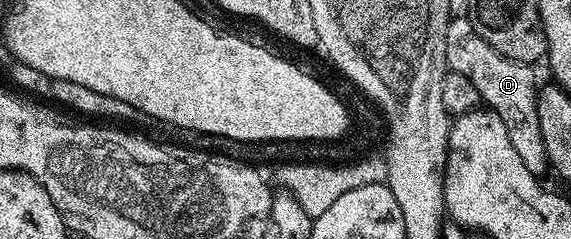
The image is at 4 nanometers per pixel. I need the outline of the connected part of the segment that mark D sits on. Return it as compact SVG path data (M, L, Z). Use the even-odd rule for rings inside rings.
M461 16L451 19L446 32L446 63L449 71L466 75L472 81L481 100L496 115L500 115L508 131L508 139L512 139L512 147L516 147L516 155L524 159L524 167L528 167L528 171L532 171L535 177L545 178L548 162L544 151L544 135L540 135L540 115L536 115L540 85L539 82L534 82L535 70L529 65L500 55L474 30L469 16Z

